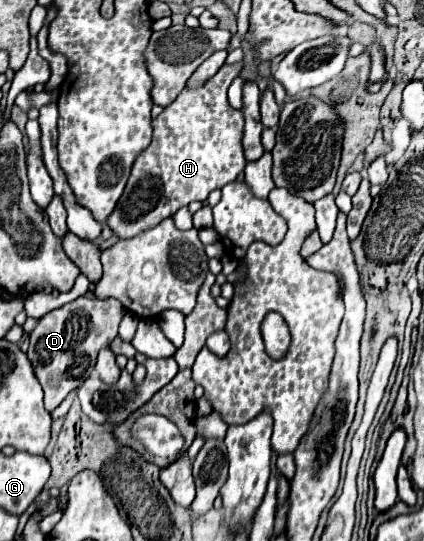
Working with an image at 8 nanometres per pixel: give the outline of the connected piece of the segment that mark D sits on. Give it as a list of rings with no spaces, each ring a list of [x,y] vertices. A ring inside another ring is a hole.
[[[76,298],[58,310],[48,312],[30,334],[28,358],[44,388],[44,404],[52,412],[70,390],[78,388],[94,370],[96,356],[118,336],[124,306],[116,298]]]

